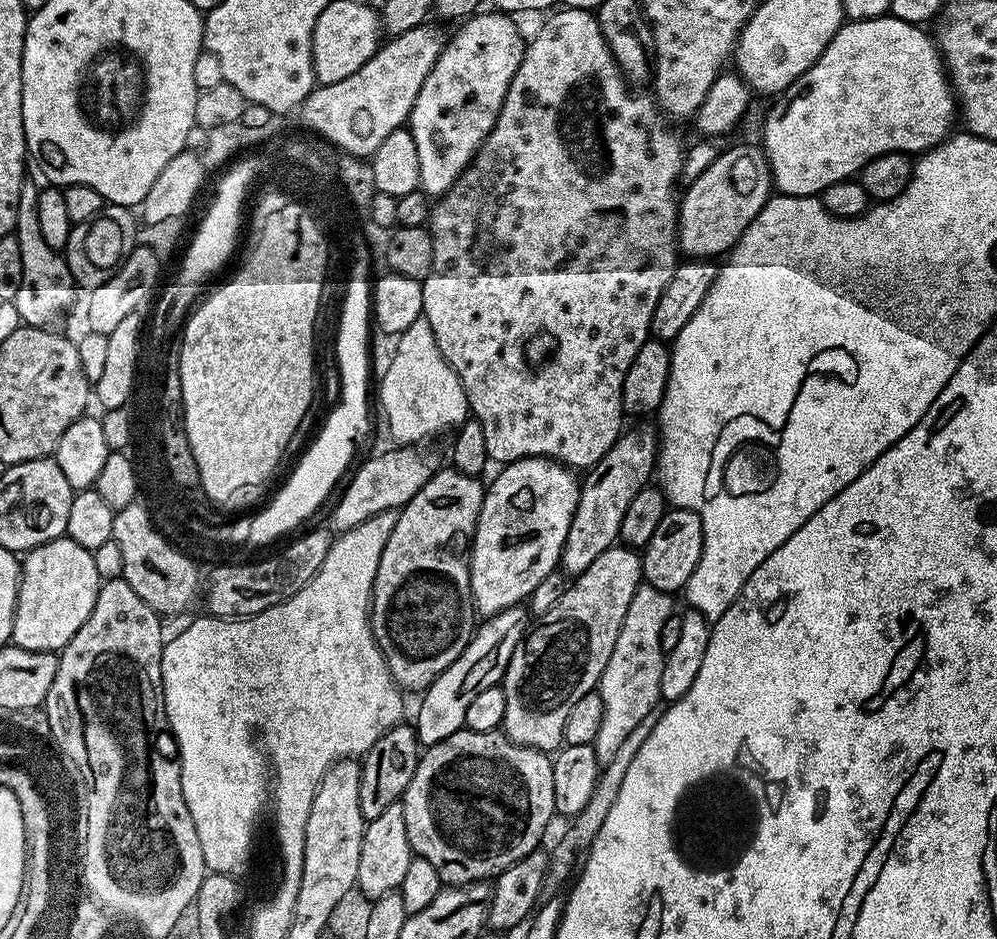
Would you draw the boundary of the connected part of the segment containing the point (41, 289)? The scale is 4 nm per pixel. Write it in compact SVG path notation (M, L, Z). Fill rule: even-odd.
M25 179L18 194L18 214L14 235L22 253L22 283L14 301L21 321L33 328L52 326L56 319L76 300L78 285L73 280L68 262L57 249L46 246L42 238L42 229L38 223L38 194L40 188L32 181Z

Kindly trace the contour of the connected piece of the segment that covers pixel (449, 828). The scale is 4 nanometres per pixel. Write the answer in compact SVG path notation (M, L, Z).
M463 727L450 738L427 745L402 797L406 834L413 853L426 858L438 870L444 886L488 882L514 866L514 862L525 860L541 847L540 839L556 812L552 762L549 753L516 744L500 730L475 732Z

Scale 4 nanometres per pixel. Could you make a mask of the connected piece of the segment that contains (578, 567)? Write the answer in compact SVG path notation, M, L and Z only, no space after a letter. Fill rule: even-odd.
M636 422L632 429L621 431L620 437L610 446L610 450L598 461L595 468L587 469L580 485L578 510L574 510L574 522L566 534L564 549L560 555L559 567L569 577L581 576L594 558L607 548L613 547L620 540L622 518L634 494L649 487L656 471L656 454L658 451L658 428L652 422Z

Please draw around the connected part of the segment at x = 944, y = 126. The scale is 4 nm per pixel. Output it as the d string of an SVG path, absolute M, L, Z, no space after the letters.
M891 14L840 25L818 62L782 93L764 120L762 147L777 193L819 197L834 182L853 179L866 162L882 154L919 154L948 139L958 105L935 39L924 30Z

